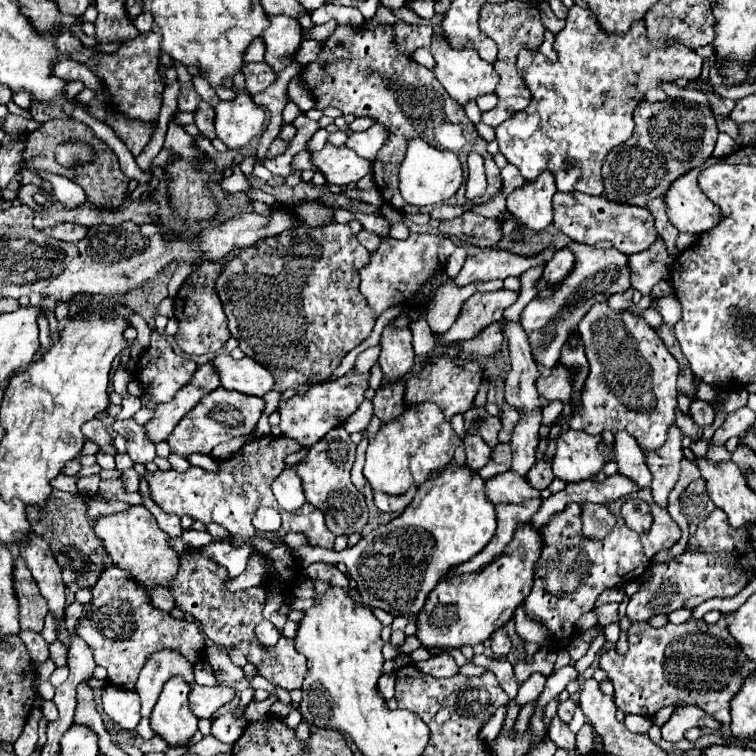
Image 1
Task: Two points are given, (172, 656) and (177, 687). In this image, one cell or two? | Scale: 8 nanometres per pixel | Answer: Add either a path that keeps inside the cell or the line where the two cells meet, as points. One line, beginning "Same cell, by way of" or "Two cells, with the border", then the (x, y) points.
Two cells, with the border (149, 719), (158, 702), (163, 686), (168, 679), (180, 676), (192, 686)

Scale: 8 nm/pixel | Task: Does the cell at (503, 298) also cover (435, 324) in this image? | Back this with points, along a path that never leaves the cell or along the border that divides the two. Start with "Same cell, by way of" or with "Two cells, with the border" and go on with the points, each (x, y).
Two cells, with the border (433, 334), (442, 334), (448, 331), (458, 318), (462, 303), (474, 293), (499, 291), (503, 288)

